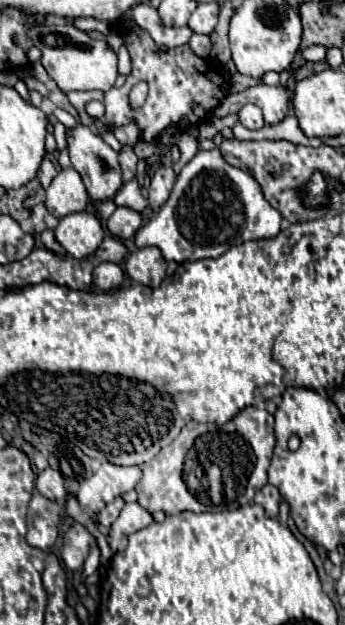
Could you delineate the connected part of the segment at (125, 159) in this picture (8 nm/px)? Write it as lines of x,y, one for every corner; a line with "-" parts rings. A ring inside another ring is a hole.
124,145
124,149
118,153
119,163
122,169
123,184
136,177
138,157
134,155
132,147

